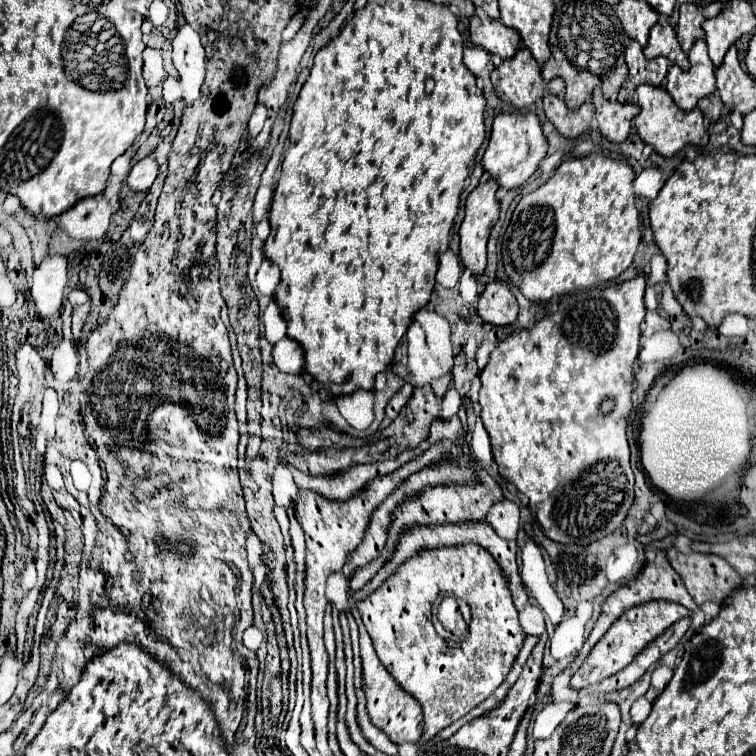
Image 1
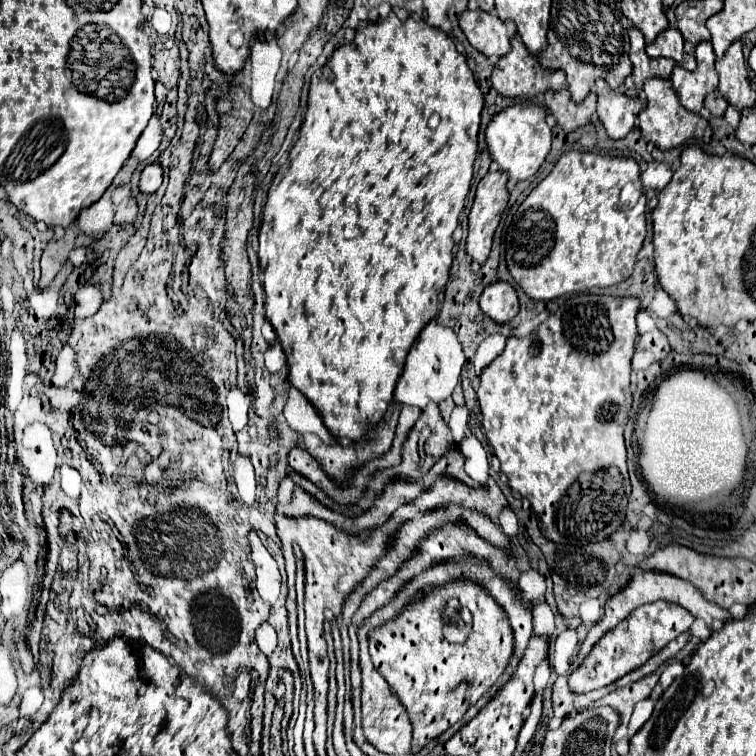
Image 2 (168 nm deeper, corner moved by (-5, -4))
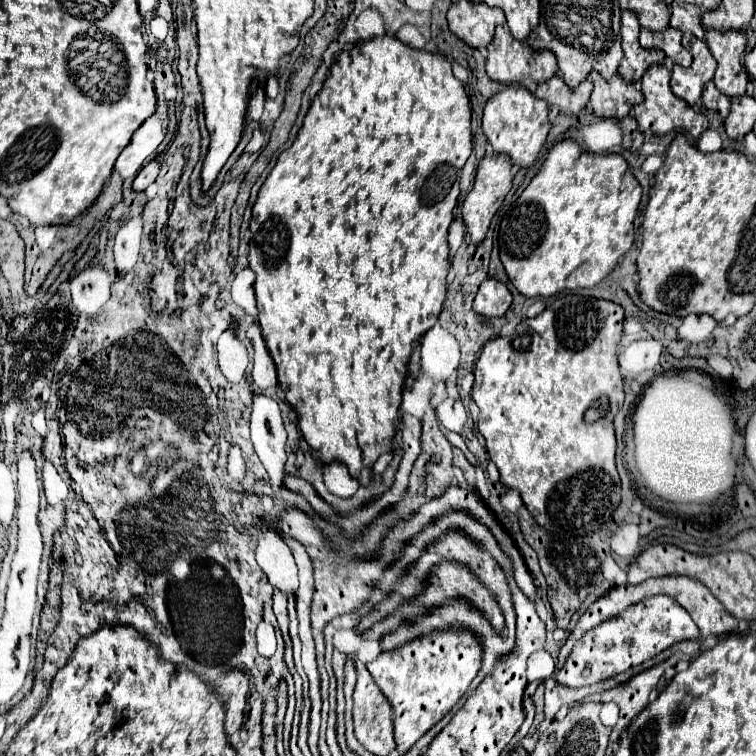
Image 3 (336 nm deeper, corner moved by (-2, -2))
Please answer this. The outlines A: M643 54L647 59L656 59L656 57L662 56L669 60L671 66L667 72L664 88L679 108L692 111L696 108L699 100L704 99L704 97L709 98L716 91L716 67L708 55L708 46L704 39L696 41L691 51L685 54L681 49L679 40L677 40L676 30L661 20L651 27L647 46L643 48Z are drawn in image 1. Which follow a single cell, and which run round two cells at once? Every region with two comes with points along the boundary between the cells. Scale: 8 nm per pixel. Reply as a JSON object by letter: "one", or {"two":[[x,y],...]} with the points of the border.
{"A":{"two":[[688,54],[689,68],[687,70],[682,70],[673,63],[671,65]]}}

